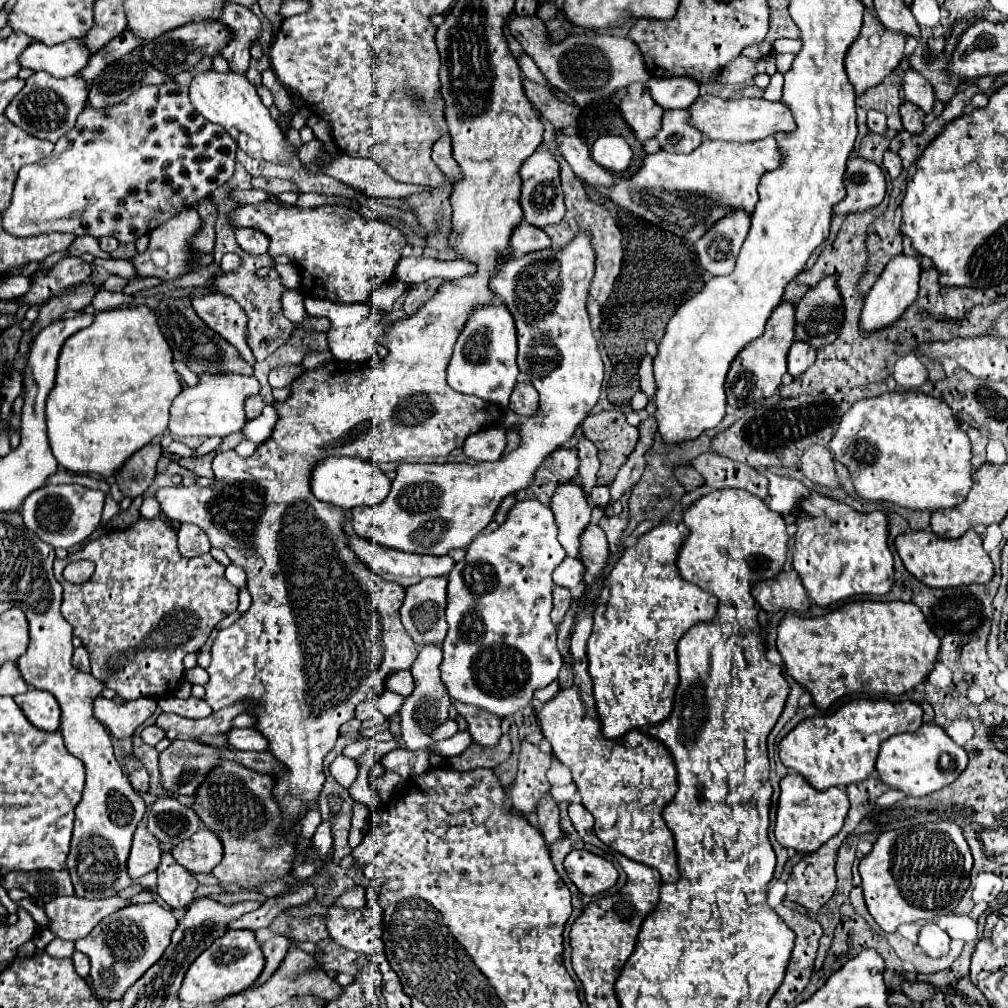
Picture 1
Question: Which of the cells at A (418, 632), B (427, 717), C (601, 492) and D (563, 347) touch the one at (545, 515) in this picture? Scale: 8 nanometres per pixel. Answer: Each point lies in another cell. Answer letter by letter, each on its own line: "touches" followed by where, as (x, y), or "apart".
A: touches (444, 611)
B: touches (440, 676)
C: apart
D: touches (472, 540)

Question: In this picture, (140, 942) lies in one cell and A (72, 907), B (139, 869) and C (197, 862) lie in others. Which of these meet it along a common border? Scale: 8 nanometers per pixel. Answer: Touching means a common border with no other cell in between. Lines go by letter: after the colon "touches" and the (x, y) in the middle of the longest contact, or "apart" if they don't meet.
A: touches (100, 920)
B: apart
C: apart

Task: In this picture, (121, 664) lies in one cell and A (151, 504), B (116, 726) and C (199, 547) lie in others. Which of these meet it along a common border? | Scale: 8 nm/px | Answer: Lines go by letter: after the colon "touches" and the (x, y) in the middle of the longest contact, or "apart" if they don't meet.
A: touches (149, 518)
B: touches (142, 697)
C: touches (179, 551)

